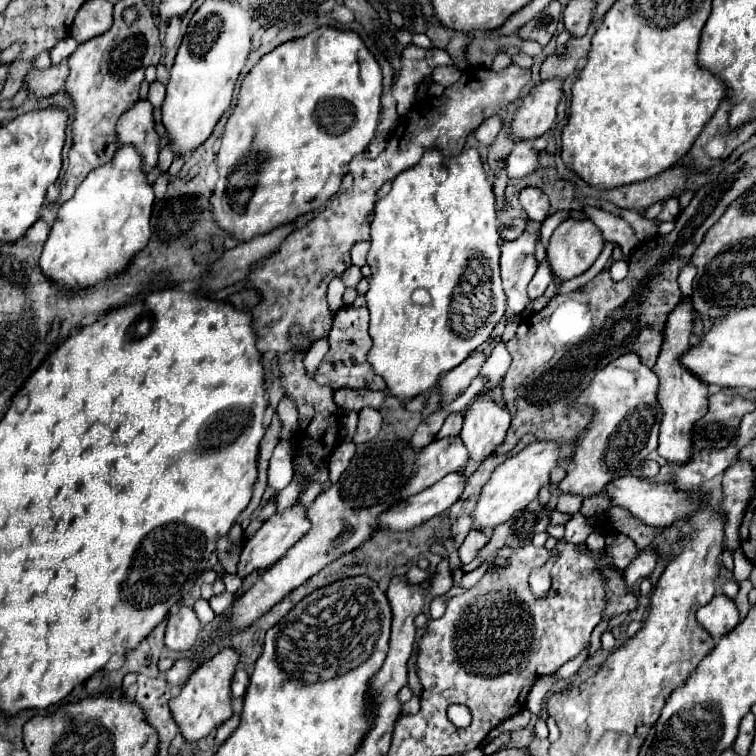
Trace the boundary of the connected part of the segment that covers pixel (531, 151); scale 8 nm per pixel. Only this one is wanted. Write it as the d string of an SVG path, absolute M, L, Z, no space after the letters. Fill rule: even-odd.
M517 140L507 158L507 178L521 178L539 168L539 152L531 140Z

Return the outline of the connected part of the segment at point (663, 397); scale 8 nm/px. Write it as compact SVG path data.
M687 298L687 300L681 300L681 304L677 304L669 312L661 352L653 366L653 372L659 378L657 400L663 408L657 452L667 462L675 462L675 464L677 462L683 464L689 460L689 456L691 456L691 428L693 428L695 420L699 420L699 416L703 416L707 412L707 394L709 394L707 384L679 362L681 356L687 354L687 350L691 350L689 338L693 334L693 328L695 328L695 308L693 308L691 298Z

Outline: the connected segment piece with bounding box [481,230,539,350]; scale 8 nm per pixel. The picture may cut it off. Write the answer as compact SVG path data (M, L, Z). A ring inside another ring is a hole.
M539 230L523 232L513 242L503 242L501 244L501 280L503 280L503 290L507 296L507 310L495 330L491 332L489 340L481 344L481 350L489 350L497 338L501 338L505 324L511 316L517 316L523 312L523 308L529 302L527 296L527 286L531 278L537 272L537 260L535 260L535 248L539 242Z

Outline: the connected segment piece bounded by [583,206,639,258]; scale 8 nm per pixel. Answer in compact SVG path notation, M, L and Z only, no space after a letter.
M583 206L583 214L597 224L597 228L603 232L603 238L607 242L617 242L625 254L625 258L631 254L631 250L639 244L637 236L633 234L633 228L619 216L613 216L609 212L603 212L593 206Z

